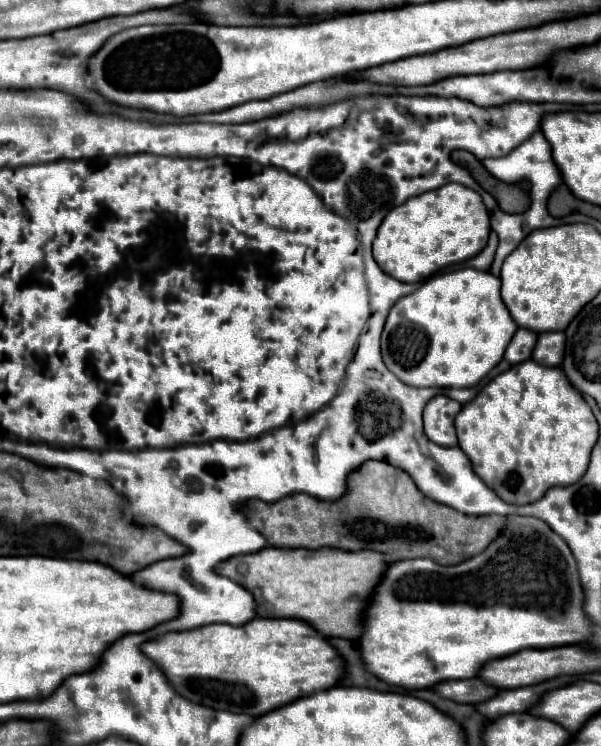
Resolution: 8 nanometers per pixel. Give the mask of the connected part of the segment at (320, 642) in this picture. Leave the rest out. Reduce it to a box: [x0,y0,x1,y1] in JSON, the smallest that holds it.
[142,618,344,718]

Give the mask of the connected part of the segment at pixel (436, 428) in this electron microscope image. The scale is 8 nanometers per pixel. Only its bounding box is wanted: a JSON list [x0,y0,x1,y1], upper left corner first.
[424,396,462,446]

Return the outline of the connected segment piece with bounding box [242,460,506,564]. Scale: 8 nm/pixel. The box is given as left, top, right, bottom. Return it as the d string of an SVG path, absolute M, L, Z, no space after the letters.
M368 460L360 468L356 468L348 476L348 488L346 494L340 500L318 500L308 494L290 494L276 504L250 500L242 508L246 512L248 522L256 532L260 532L268 546L298 546L306 550L318 550L318 548L340 548L340 550L374 550L384 554L386 564L406 560L406 558L432 558L438 564L458 564L470 556L476 556L482 552L498 534L498 526L504 526L502 516L464 516L460 512L454 512L452 508L438 504L430 498L426 498L416 484L410 480L406 472L400 468L394 468L386 462L374 462Z

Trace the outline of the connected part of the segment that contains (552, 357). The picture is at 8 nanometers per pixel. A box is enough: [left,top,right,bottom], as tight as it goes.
[532,332,566,366]

